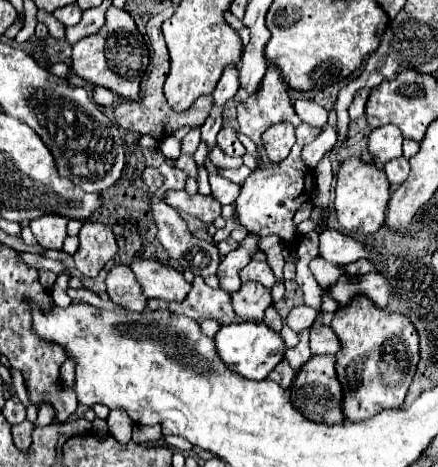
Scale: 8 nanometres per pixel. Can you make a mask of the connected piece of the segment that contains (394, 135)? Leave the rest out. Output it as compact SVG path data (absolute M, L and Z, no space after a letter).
M379 126L369 134L369 152L375 156L375 164L385 164L393 158L399 158L403 154L401 150L403 136L397 126Z

